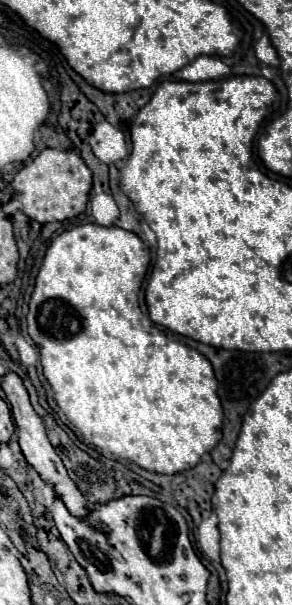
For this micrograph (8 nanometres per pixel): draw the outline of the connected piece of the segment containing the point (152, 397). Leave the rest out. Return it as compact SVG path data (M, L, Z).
M84 224L84 226L70 228L70 230L62 232L46 250L40 272L36 276L36 286L34 286L30 304L28 304L26 320L28 320L28 334L34 340L34 344L40 348L40 362L42 362L42 368L44 368L44 378L48 380L48 384L54 390L54 402L66 414L70 424L82 434L84 444L98 450L103 455L105 454L116 460L129 461L140 468L144 468L144 470L148 470L148 472L178 474L178 472L194 468L200 462L200 456L204 452L210 452L218 444L218 440L222 438L222 432L220 432L222 406L220 406L220 400L216 396L218 382L214 378L214 370L212 370L210 362L202 354L198 354L196 350L170 340L156 326L150 326L152 322L148 318L144 318L144 314L138 306L138 292L140 292L142 280L146 276L148 264L150 264L150 250L132 232L126 232L118 226L104 228L104 226L96 226L96 224Z

